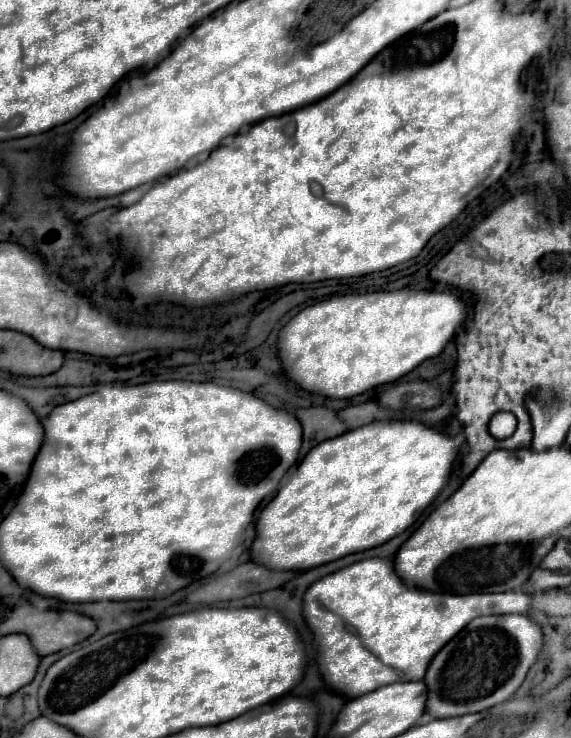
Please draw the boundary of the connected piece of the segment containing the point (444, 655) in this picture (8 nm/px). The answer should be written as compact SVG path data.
M512 613L512 615L476 617L458 633L458 639L454 637L450 643L446 643L442 651L432 659L428 673L424 677L428 685L426 713L434 717L456 717L456 715L484 711L510 699L522 685L528 669L536 663L540 655L540 645L544 645L544 633L540 625L532 621L528 615Z

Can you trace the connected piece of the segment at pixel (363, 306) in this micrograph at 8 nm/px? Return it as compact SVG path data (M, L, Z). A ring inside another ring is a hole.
M396 289L362 295L340 295L302 309L278 337L278 353L286 375L310 393L348 399L368 389L392 383L414 371L422 361L442 353L468 317L468 303L452 291Z

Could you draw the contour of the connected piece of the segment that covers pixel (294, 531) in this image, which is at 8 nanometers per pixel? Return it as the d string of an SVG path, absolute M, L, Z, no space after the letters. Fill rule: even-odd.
M414 419L374 421L318 443L298 465L256 523L254 561L270 569L312 569L344 555L378 547L412 527L448 485L458 445L454 437Z

